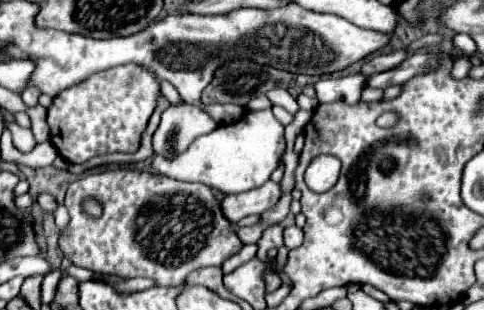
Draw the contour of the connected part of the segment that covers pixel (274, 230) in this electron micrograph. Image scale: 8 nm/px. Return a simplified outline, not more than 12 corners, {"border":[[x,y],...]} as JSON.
{"border":[[269,225],[257,241],[259,259],[281,247],[281,225]]}

